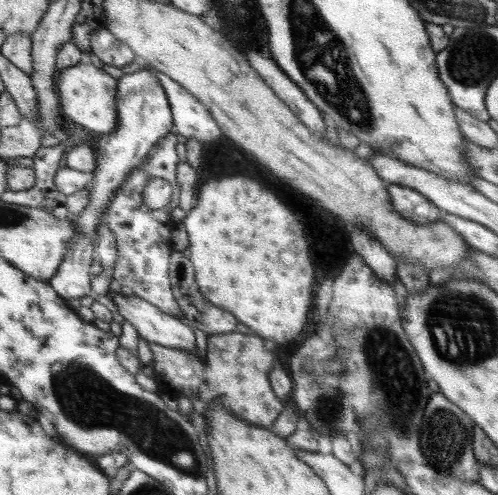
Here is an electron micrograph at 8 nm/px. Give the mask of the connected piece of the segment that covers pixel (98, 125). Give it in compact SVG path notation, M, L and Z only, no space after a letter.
M84 61L68 70L61 70L58 76L58 88L62 100L63 112L74 122L93 131L99 138L109 137L119 129L119 83L109 72Z

